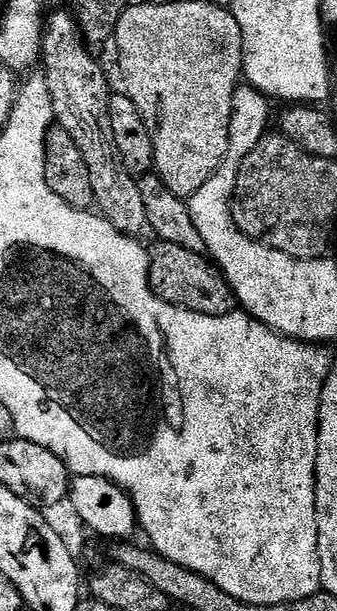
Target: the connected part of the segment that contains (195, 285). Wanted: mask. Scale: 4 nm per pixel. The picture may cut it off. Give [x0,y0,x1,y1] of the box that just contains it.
[147,241,237,317]

